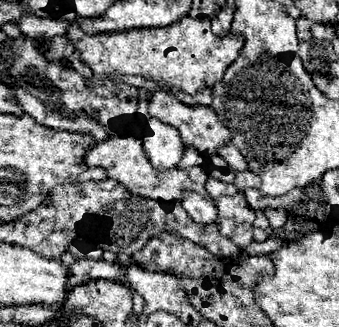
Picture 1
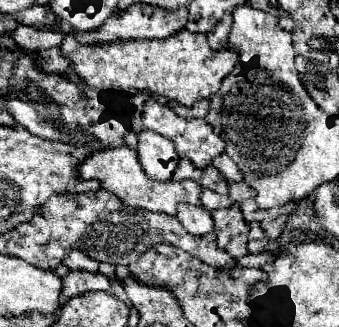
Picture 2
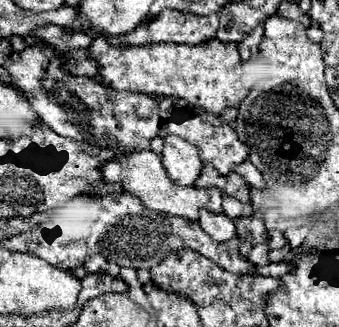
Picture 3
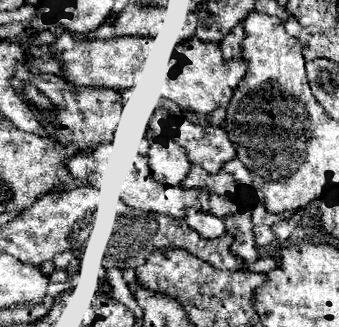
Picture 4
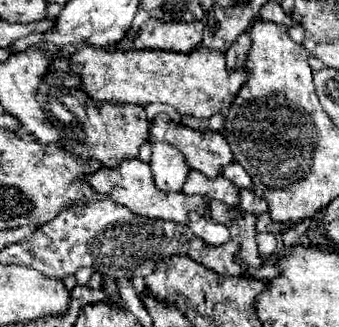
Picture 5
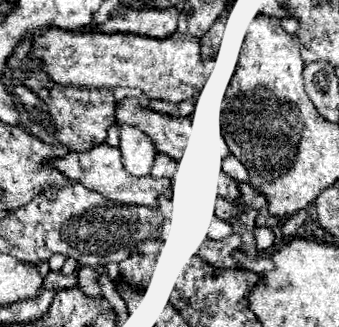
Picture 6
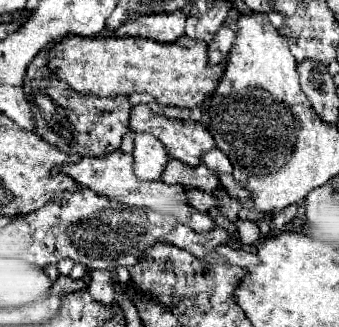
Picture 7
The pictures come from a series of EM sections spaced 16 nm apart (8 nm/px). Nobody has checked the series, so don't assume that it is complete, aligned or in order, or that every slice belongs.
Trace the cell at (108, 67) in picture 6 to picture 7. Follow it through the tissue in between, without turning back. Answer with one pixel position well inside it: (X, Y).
(179, 75)

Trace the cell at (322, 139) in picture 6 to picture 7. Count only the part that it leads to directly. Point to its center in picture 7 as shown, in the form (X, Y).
(281, 150)

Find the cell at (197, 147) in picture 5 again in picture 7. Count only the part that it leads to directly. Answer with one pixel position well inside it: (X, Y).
(186, 141)

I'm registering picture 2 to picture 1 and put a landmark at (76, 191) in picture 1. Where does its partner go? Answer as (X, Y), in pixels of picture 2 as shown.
(72, 202)

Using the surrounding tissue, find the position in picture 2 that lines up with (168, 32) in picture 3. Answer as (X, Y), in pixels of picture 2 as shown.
(137, 27)

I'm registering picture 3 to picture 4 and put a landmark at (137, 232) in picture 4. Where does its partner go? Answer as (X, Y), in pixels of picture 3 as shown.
(152, 233)

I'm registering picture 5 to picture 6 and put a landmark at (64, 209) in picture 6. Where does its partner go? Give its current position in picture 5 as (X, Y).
(90, 224)

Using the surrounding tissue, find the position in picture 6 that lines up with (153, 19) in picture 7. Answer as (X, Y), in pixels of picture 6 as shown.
(144, 15)

